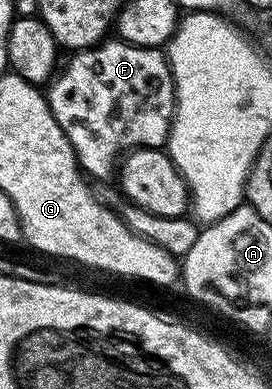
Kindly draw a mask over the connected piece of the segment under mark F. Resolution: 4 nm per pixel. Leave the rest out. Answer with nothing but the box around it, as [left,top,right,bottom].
[48,39,177,181]

